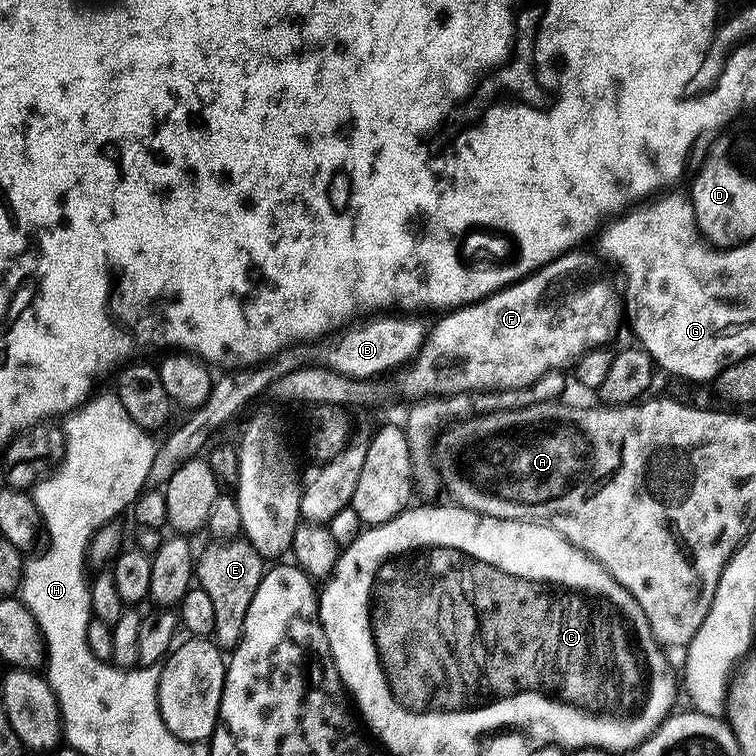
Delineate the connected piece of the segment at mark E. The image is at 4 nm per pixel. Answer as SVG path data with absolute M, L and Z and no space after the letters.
M216 538L204 549L199 549L194 560L194 580L206 595L210 597L210 603L214 605L214 640L221 649L231 650L239 644L242 638L242 630L246 622L246 610L250 610L250 602L254 602L254 594L258 594L258 586L262 582L266 571L266 561L258 554L258 550L243 538Z

